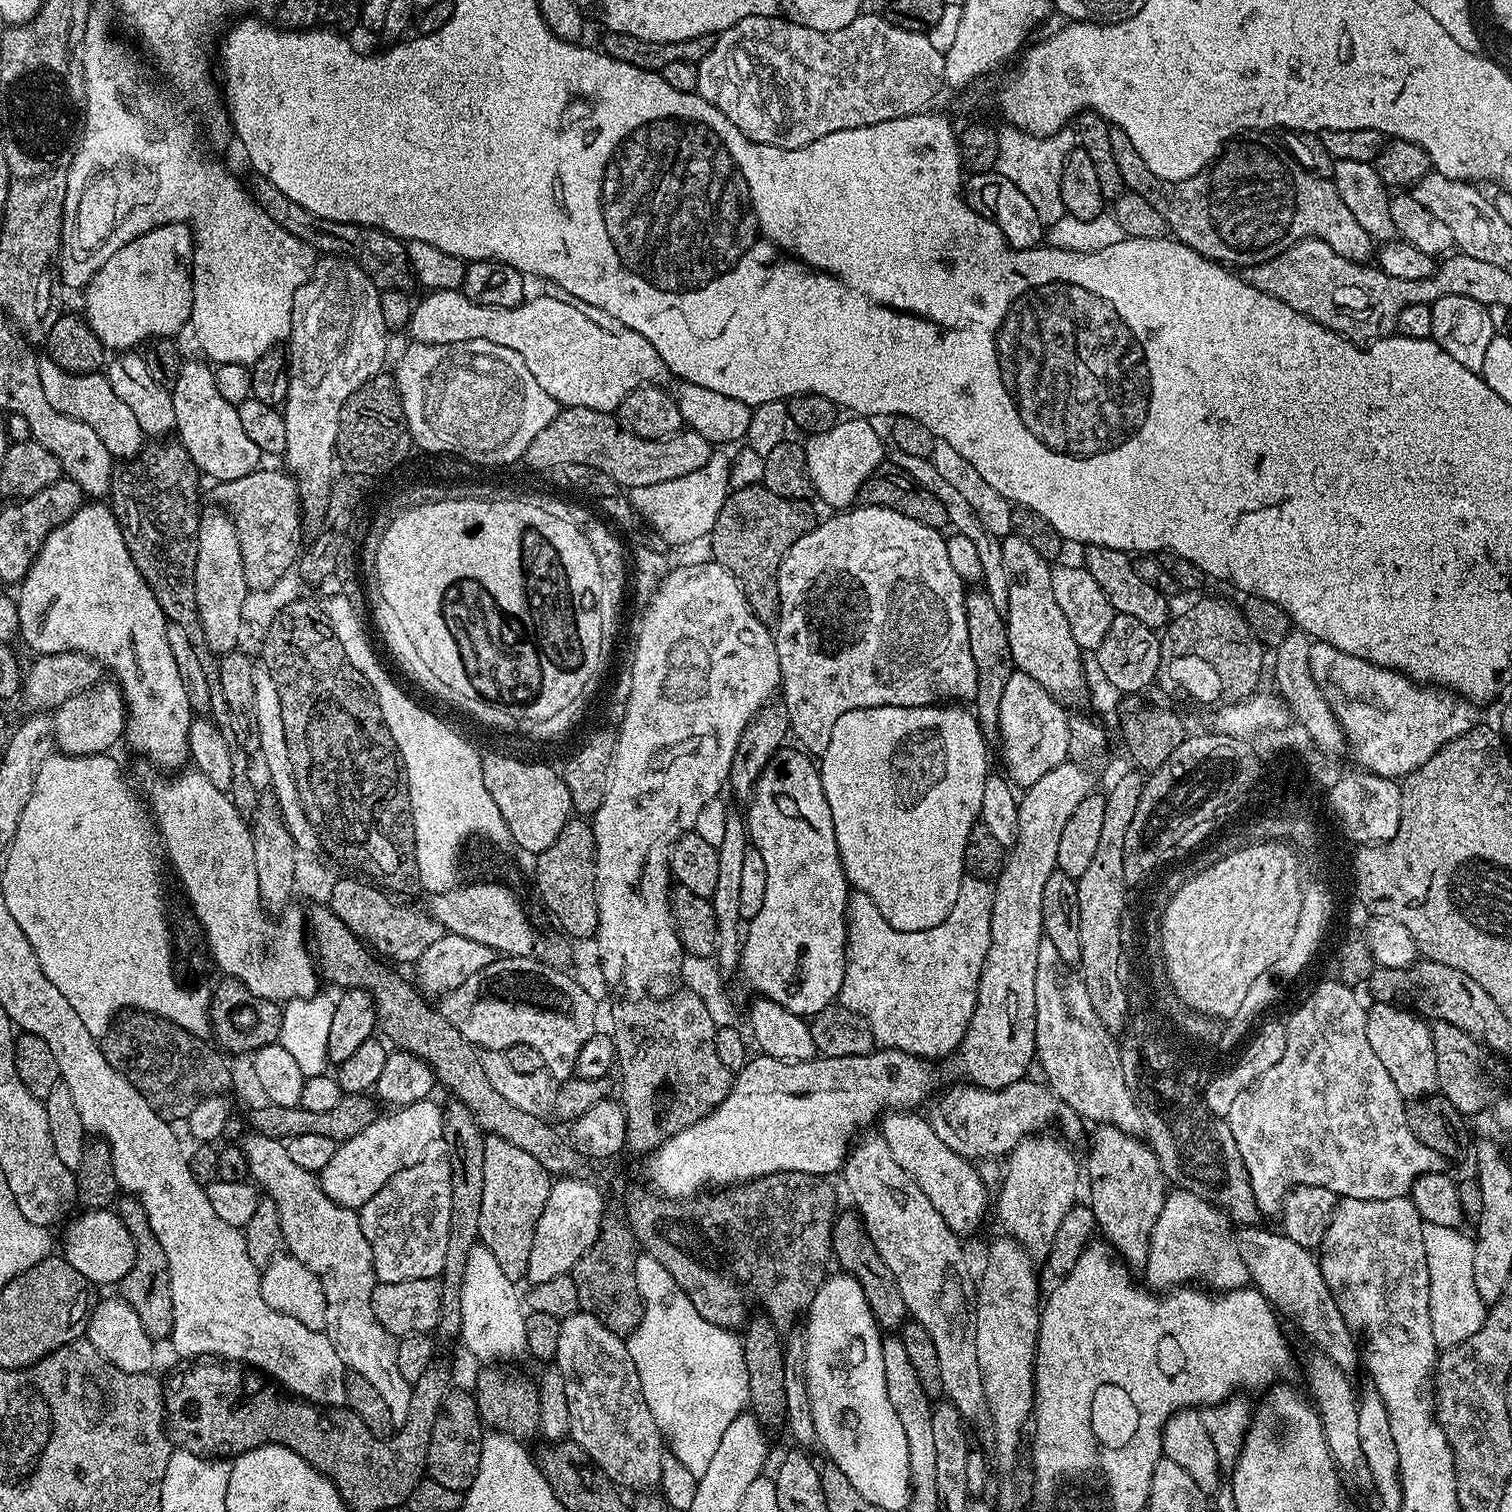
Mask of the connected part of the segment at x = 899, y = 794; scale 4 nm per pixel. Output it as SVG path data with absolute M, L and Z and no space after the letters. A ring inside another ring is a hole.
M878 706L877 708L859 708L850 710L850 714L842 714L838 722L834 722L834 734L830 737L830 746L826 746L823 756L819 757L820 781L826 794L826 802L830 806L830 814L834 818L834 838L838 842L838 854L844 867L849 885L855 891L866 894L874 906L878 906L878 914L894 926L894 930L903 932L921 932L930 930L942 922L954 910L954 902L958 902L958 890L966 875L964 870L964 851L966 838L970 830L980 819L982 810L982 790L986 787L986 778L990 774L988 768L989 741L985 740L980 723L975 715L964 706L929 706L927 708L903 708L902 706Z

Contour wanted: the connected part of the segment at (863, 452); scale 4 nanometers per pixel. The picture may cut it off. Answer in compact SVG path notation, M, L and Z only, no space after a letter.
M864 418L848 419L852 420L841 419L829 432L808 436L803 441L812 491L817 497L820 495L832 510L844 510L855 505L866 478L885 459L884 444L872 425L875 423Z

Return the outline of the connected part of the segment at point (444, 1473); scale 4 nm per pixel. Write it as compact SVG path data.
M459 1386L453 1387L442 1402L430 1434L427 1475L434 1482L442 1482L442 1486L450 1486L450 1490L461 1494L467 1492L474 1482L474 1474L478 1474L480 1444L485 1435L475 1395L471 1391L463 1392Z

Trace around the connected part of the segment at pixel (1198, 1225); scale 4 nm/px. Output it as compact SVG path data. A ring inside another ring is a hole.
M1185 1188L1169 1191L1164 1198L1162 1214L1154 1222L1154 1230L1150 1234L1150 1250L1148 1264L1142 1270L1147 1287L1152 1290L1171 1290L1181 1286L1203 1286L1216 1292L1230 1292L1235 1288L1249 1287L1250 1279L1246 1266L1236 1250L1233 1221L1228 1214L1209 1200L1203 1200L1198 1194L1187 1192Z

